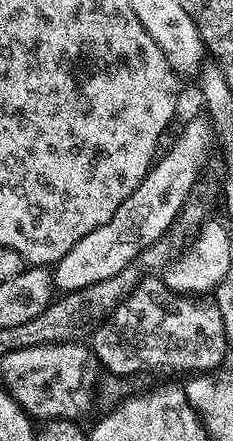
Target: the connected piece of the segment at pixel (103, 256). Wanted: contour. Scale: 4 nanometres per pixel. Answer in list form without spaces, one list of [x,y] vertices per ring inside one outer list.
[[[203,114],[193,117],[184,126],[183,133],[172,142],[171,149],[164,156],[162,153],[152,164],[141,186],[137,186],[137,190],[133,190],[133,194],[129,194],[129,198],[125,198],[125,202],[117,206],[117,214],[113,214],[113,218],[109,218],[105,226],[97,226],[97,230],[85,234],[85,238],[81,238],[81,242],[77,242],[73,250],[69,250],[69,254],[65,254],[65,258],[61,258],[58,264],[54,265],[54,287],[64,294],[81,290],[82,287],[91,286],[103,279],[112,278],[119,271],[134,265],[146,248],[158,245],[163,240],[162,236],[165,234],[167,236],[172,231],[172,224],[185,206],[191,192],[196,191],[198,184],[195,183],[199,180],[199,171],[202,170],[203,163],[207,160],[207,151],[211,148],[211,136],[213,137],[213,129],[210,119]]]

